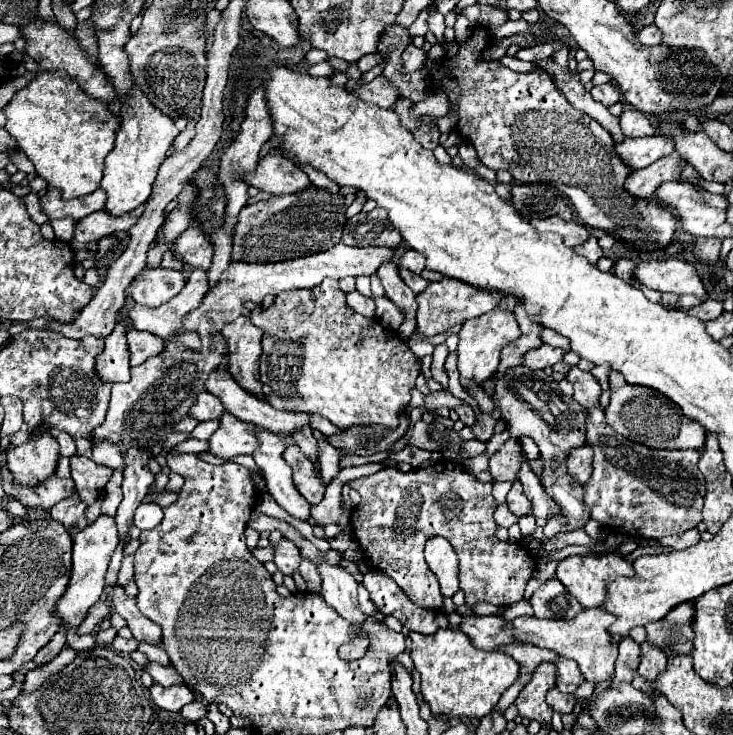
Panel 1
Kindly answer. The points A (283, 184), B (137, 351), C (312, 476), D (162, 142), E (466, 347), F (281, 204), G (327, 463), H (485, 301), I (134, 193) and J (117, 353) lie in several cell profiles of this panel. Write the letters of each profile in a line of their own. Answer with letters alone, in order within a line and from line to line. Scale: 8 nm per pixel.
A
B
C
D I
E
F
G
H
J

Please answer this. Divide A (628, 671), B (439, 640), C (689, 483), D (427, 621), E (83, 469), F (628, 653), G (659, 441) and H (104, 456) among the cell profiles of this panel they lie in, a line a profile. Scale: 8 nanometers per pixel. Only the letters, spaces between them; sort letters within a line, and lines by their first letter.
A F
B
C
D
E
G
H

